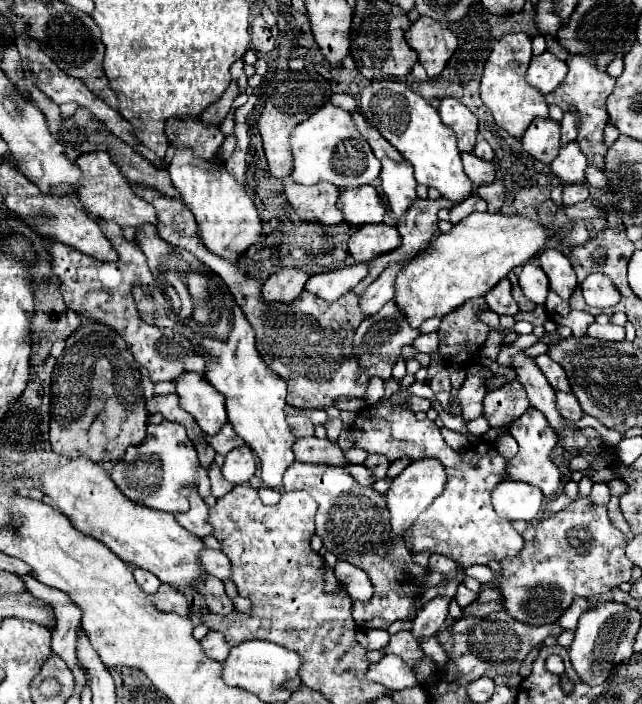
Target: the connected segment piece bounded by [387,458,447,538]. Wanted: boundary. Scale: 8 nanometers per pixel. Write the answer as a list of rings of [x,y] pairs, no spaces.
[[[435,458],[417,460],[415,464],[409,464],[389,486],[387,490],[387,510],[391,514],[391,538],[403,536],[405,530],[417,520],[417,516],[443,492],[445,486],[445,472],[443,466]]]

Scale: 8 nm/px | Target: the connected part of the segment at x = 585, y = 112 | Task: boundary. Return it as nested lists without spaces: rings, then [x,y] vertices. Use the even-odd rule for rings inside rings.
[[[569,56],[567,66],[569,66],[569,72],[567,72],[563,84],[555,92],[547,94],[545,102],[549,106],[559,106],[563,112],[569,112],[569,110],[577,112],[577,124],[579,124],[577,144],[579,144],[579,150],[587,156],[591,166],[603,170],[605,168],[605,154],[609,150],[603,142],[603,128],[609,122],[605,100],[613,92],[615,80],[607,72],[599,72],[595,66],[595,60],[591,56]]]

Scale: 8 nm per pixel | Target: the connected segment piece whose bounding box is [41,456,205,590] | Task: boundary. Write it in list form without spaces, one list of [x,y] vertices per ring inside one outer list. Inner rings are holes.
[[[79,456],[77,460],[69,460],[69,464],[59,464],[57,468],[47,470],[41,480],[45,496],[59,506],[71,524],[83,534],[103,542],[123,562],[149,570],[161,582],[167,582],[179,590],[193,588],[205,574],[197,560],[199,550],[205,546],[201,538],[181,528],[171,512],[153,510],[129,500],[109,478],[109,474],[89,458]]]

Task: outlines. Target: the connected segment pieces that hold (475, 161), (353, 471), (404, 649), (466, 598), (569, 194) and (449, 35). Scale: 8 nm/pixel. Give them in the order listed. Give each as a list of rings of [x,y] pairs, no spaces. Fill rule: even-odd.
[[[463,154],[461,158],[463,158],[465,174],[471,178],[471,182],[473,182],[477,188],[495,182],[497,170],[495,170],[493,162],[485,162],[485,160],[477,158],[475,154]]]
[[[363,464],[349,465],[347,470],[355,480],[363,486],[372,486],[375,478],[369,468]]]
[[[399,630],[397,634],[393,634],[383,652],[389,652],[389,654],[399,656],[399,658],[403,658],[407,664],[411,664],[411,666],[415,666],[417,660],[421,660],[421,658],[425,656],[423,650],[419,648],[417,638],[415,638],[409,630]]]
[[[463,583],[458,586],[455,599],[458,605],[463,609],[465,606],[474,602],[474,592],[467,589]]]
[[[569,184],[563,188],[563,204],[565,206],[573,206],[587,198],[589,198],[589,190],[585,184]]]
[[[421,16],[415,24],[411,24],[405,40],[417,52],[419,62],[427,70],[429,78],[437,78],[443,72],[459,44],[457,36],[447,26],[427,16]]]

